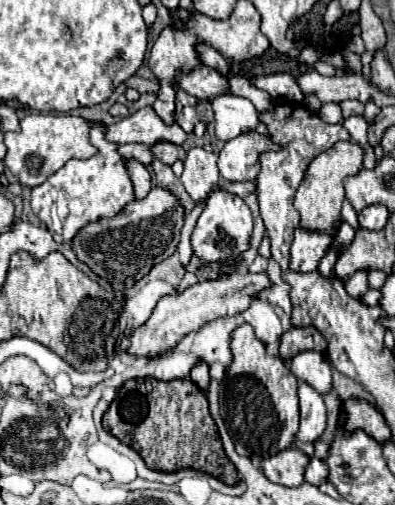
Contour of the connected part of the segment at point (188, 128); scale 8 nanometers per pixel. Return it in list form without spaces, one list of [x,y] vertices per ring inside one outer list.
[[[183,107],[183,111],[177,115],[177,125],[185,131],[185,133],[193,133],[193,127],[195,123],[199,121],[197,113],[193,107]]]

